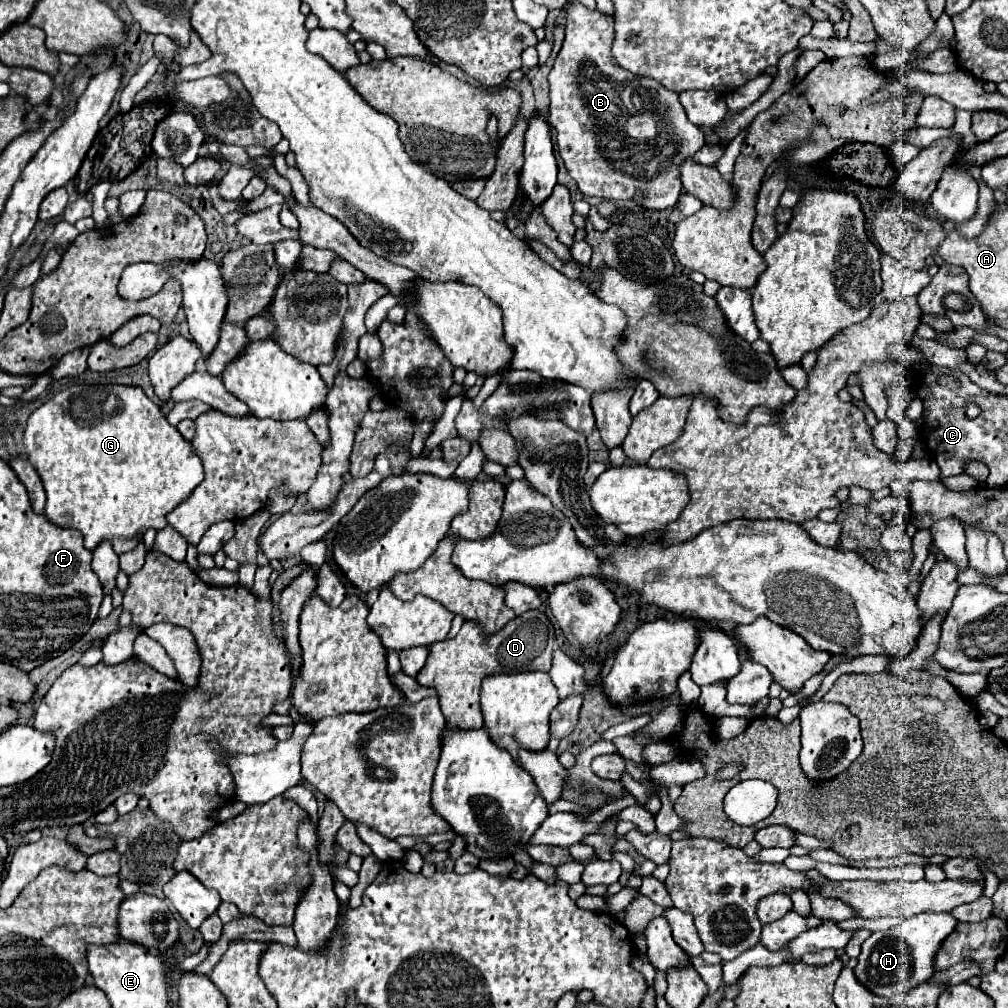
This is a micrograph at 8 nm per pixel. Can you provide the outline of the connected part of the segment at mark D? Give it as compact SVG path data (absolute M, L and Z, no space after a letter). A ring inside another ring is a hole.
M527 610L521 616L507 622L497 634L483 634L475 620L463 622L459 634L451 640L441 640L429 646L429 658L423 670L417 674L417 682L433 686L439 692L439 704L449 726L481 728L481 680L489 674L513 674L527 670L545 670L553 666L555 626L543 610Z

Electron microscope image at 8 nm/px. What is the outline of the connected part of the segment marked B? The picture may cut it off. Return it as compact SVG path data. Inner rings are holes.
M567 2L565 42L549 72L549 122L557 130L559 154L583 196L631 200L635 188L639 188L647 194L647 200L643 202L645 208L675 206L683 188L677 168L703 146L703 132L689 122L677 92L667 90L657 80L637 78L613 62L613 38L615 30L611 16L589 10L579 2Z

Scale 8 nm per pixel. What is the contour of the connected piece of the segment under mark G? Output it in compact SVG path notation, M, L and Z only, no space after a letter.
M113 384L113 386L71 386L67 390L59 392L55 398L51 398L49 402L45 402L41 408L37 408L25 426L25 434L23 434L23 446L25 446L25 456L27 460L33 464L33 468L37 470L37 474L41 476L43 488L47 492L47 506L45 506L45 516L51 524L61 526L61 528L73 528L79 530L85 538L85 546L89 550L93 550L99 542L109 540L113 544L113 550L117 554L129 552L137 546L137 542L141 540L141 536L145 534L147 528L155 528L161 530L167 526L165 516L185 498L193 492L193 488L203 480L203 466L201 460L195 456L191 444L179 434L179 430L175 426L171 426L167 422L167 418L163 416L161 408L151 402L145 392L139 386L121 386L121 384Z

